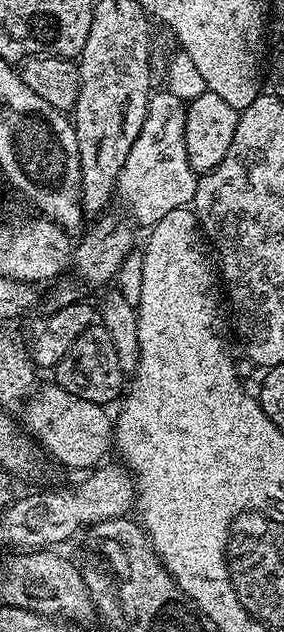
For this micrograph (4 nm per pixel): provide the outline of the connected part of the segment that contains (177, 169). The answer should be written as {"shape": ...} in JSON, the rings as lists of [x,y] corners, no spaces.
{"shape":[[[168,91],[161,92],[151,92],[143,129],[132,144],[116,186],[116,201],[131,213],[129,216],[139,226],[145,227],[164,219],[168,211],[187,208],[194,200],[199,179],[192,163],[188,163],[188,151],[184,147],[187,102]]]}

